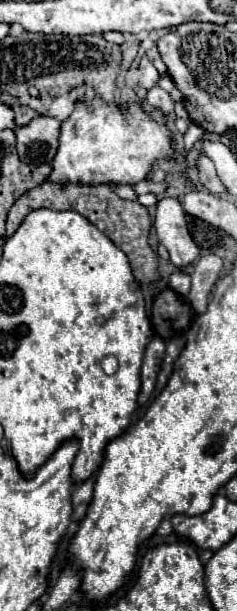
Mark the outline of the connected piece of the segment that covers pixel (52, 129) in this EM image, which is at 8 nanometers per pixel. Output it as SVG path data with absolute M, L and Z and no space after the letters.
M38 116L30 124L16 128L16 148L24 164L52 164L58 150L60 120Z

